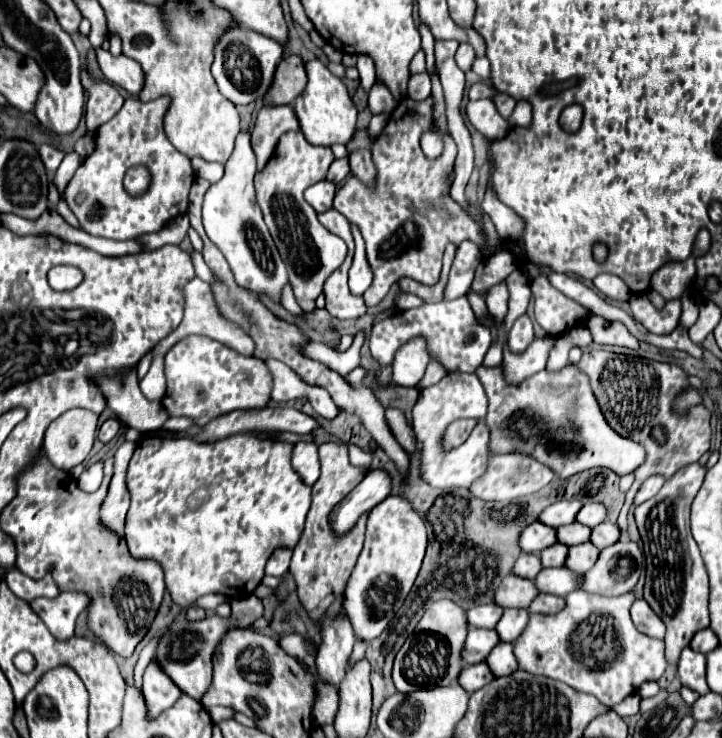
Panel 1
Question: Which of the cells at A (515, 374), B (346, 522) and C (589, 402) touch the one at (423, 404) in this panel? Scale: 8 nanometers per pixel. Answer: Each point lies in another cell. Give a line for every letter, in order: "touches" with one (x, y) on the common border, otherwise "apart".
A: apart
B: apart
C: touches (486, 394)

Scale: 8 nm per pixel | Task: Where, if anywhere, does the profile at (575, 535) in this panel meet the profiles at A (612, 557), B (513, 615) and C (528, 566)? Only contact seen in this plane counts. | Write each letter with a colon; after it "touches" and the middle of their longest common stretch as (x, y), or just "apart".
A: apart
B: apart
C: apart

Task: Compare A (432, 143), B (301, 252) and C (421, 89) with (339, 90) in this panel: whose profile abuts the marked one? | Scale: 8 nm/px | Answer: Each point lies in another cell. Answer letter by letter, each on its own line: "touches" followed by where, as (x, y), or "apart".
A: apart
B: touches (310, 142)
C: apart

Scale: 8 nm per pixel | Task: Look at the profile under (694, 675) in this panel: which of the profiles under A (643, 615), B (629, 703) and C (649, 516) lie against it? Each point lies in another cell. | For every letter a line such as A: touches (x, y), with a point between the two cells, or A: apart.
A: apart
B: apart
C: touches (680, 654)

